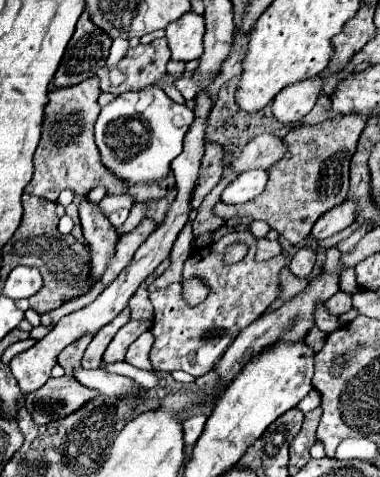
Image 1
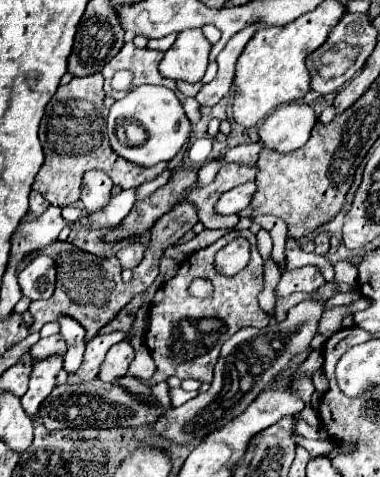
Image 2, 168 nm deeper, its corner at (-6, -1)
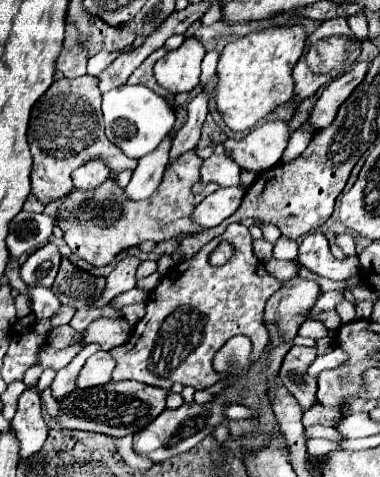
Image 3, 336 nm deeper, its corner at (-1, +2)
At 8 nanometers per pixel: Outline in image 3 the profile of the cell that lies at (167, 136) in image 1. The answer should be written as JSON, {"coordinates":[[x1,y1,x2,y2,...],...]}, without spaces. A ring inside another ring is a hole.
{"coordinates":[[121,85,103,95,103,119,107,137,133,159,141,159,143,155,157,149,165,135,173,131,175,113,169,103,143,85],[139,101,139,103,137,103]]}

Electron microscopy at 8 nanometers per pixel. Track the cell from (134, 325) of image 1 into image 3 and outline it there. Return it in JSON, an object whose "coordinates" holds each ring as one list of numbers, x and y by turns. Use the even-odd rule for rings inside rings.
{"coordinates":[[97,351,87,359,83,365,79,377,77,377,77,389,87,389,87,387,97,387,105,385,111,381,111,371,113,371,113,357,107,351]]}

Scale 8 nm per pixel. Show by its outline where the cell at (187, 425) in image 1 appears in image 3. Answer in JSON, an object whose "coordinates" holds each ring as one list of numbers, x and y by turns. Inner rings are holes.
{"coordinates":[[27,287,33,301,33,313,37,319,49,319,59,309,59,299,47,287]]}

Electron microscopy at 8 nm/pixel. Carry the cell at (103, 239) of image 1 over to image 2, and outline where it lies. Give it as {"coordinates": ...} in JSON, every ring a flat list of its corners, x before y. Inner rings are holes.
{"coordinates":[[90,170,84,174,82,182,82,202,88,214,94,210,102,210,106,202,110,202,110,190,112,190,112,180,102,172,102,170]]}

